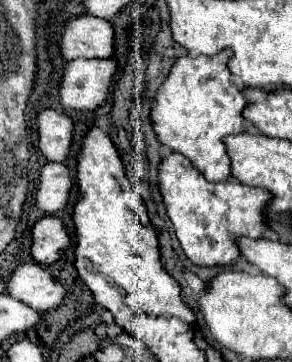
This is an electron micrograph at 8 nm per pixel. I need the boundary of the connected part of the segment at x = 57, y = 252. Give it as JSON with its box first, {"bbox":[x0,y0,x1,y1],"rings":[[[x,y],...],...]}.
{"bbox":[31,216,71,266],"rings":[[[45,216],[35,224],[33,246],[31,246],[31,254],[35,262],[45,266],[57,262],[63,256],[63,252],[69,248],[69,244],[71,244],[71,238],[61,218]]]}

